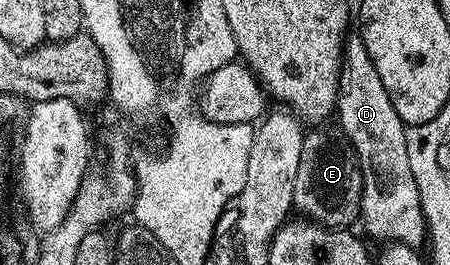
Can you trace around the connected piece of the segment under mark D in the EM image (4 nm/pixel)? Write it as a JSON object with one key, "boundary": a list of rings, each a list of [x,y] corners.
{"boundary":[[[358,35],[347,36],[344,41],[342,70],[338,73],[337,117],[343,135],[354,148],[362,174],[360,225],[362,221],[365,236],[375,237],[379,243],[420,246],[426,228],[416,183],[408,167],[407,126],[403,125],[400,115],[396,115],[396,107],[392,107],[380,83],[380,75],[376,75],[374,64]]]}

